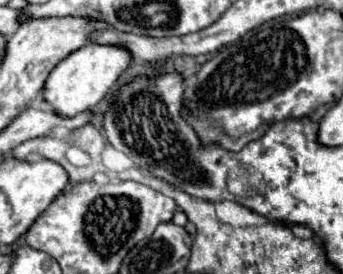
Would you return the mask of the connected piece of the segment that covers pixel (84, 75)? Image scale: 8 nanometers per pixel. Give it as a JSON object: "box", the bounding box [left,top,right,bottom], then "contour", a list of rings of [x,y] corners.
{"box":[41,43,131,117],"contour":[[[89,43],[55,65],[41,89],[41,97],[53,107],[57,115],[75,117],[77,113],[93,109],[115,87],[119,75],[129,67],[129,63],[131,55],[123,47]]]}

